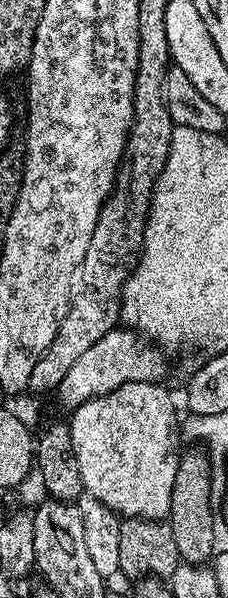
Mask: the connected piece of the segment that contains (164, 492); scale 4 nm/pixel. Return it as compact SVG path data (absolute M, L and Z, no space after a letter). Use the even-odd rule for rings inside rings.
M126 383L101 397L91 397L71 410L68 430L78 459L84 491L106 503L121 518L137 517L147 521L164 521L170 507L174 475L178 471L180 453L176 449L176 405L160 383Z

